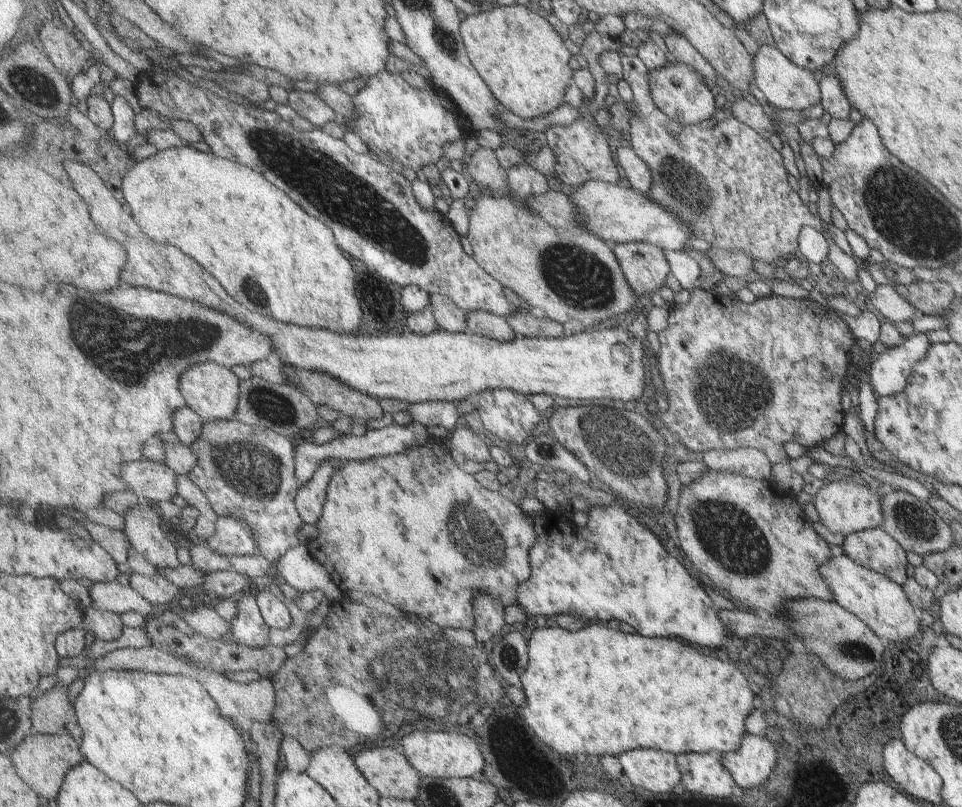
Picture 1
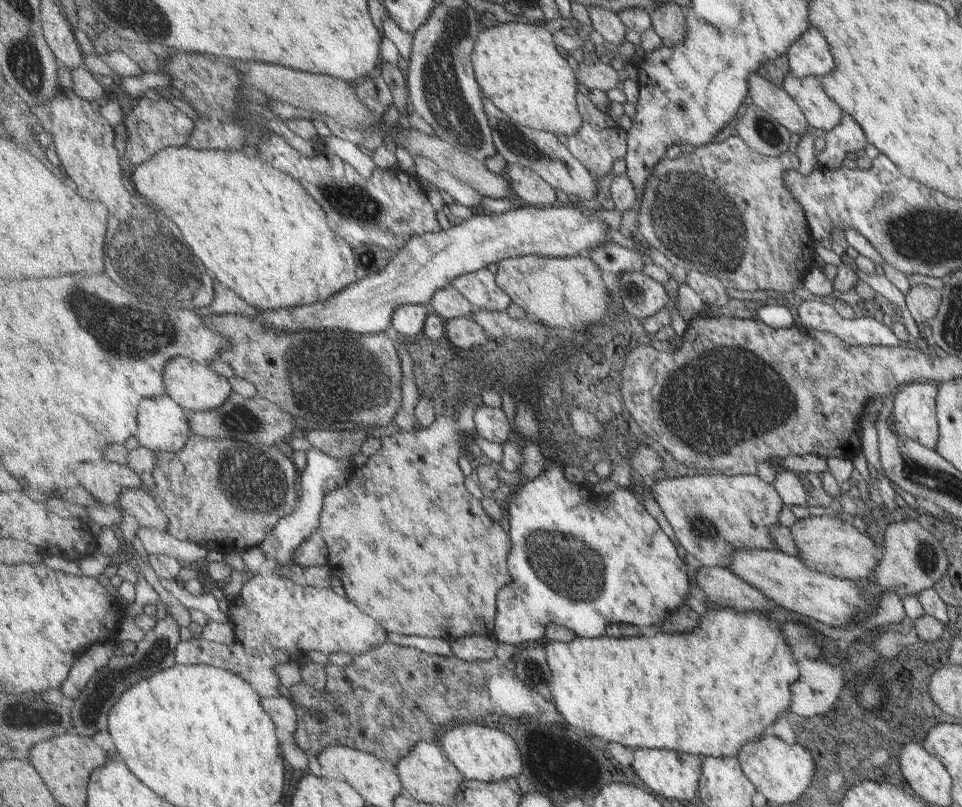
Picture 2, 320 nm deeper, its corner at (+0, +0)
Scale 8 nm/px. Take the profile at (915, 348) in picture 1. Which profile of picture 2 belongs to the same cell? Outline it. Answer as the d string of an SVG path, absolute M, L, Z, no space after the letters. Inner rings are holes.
M913 383L893 392L893 422L897 437L911 439L936 450L940 438L936 417L938 388L933 384Z

